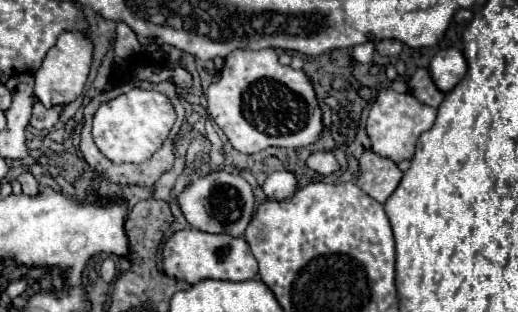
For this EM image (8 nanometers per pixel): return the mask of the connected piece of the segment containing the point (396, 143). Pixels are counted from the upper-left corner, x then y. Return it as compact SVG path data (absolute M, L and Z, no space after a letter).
M381 85L367 117L367 135L371 139L371 149L375 153L381 153L383 157L393 159L395 163L411 159L417 137L433 127L435 115L437 111L433 107L419 103L411 93L397 93L389 85Z

